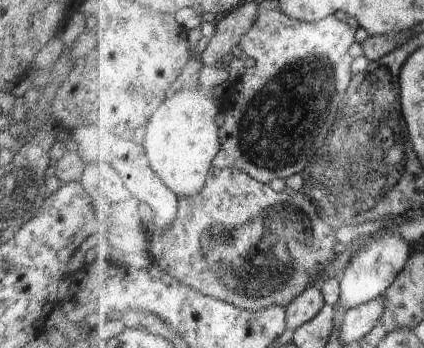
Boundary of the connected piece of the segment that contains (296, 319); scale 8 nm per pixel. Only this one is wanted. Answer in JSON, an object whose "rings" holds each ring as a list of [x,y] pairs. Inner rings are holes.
{"rings":[[[314,284],[288,307],[288,329],[296,332],[321,315],[326,306],[321,285]]]}

